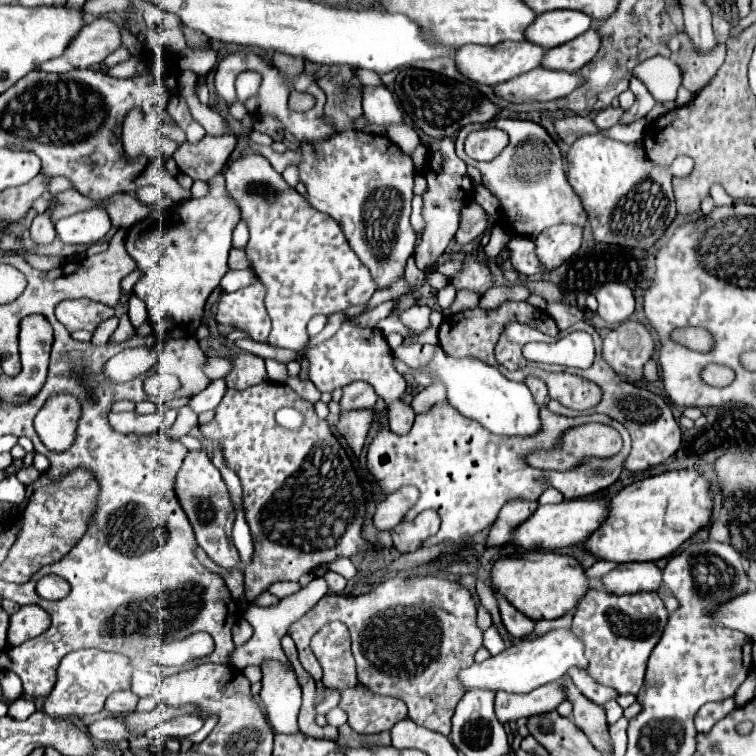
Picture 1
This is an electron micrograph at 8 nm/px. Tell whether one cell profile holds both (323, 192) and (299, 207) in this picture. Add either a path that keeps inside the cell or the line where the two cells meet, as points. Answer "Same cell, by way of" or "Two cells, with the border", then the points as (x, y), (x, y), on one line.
Two cells, with the border (306, 198), (313, 208), (327, 216), (331, 216), (341, 226), (349, 246), (351, 246), (353, 252), (357, 254), (358, 259), (362, 262)

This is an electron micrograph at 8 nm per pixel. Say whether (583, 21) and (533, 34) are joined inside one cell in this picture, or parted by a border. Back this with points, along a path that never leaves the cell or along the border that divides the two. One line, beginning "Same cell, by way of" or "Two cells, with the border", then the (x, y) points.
Same cell, by way of (562, 32)

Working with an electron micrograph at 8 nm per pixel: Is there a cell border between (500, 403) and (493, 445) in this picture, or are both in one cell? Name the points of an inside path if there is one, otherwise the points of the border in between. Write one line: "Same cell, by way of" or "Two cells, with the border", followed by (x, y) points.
Two cells, with the border (448, 401), (463, 416), (476, 420), (482, 427), (487, 428), (494, 435), (528, 438), (540, 433), (543, 425), (539, 405), (524, 382)

